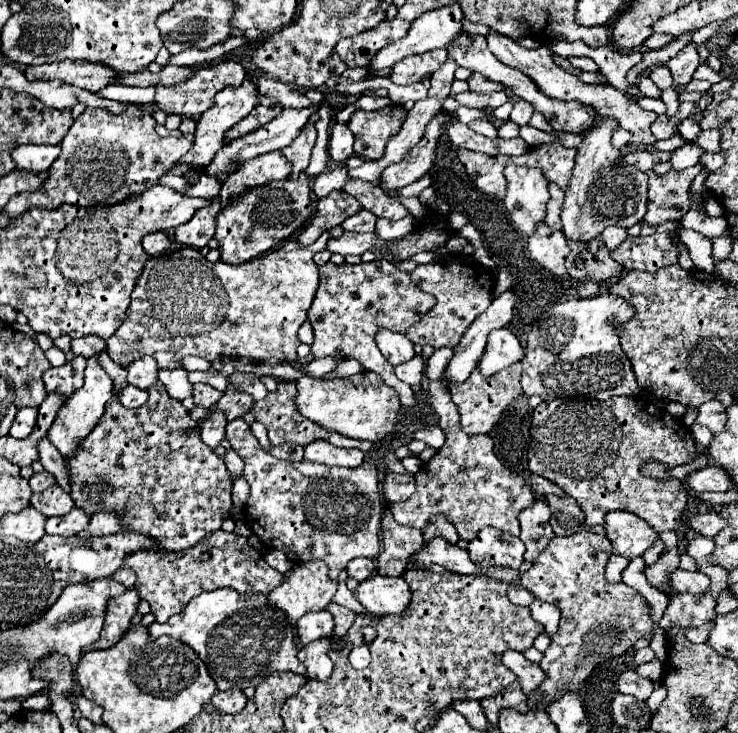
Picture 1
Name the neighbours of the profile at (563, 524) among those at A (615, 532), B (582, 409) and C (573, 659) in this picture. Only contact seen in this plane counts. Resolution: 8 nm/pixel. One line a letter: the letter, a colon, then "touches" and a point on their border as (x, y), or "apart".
A: apart
B: touches (579, 507)
C: touches (571, 534)

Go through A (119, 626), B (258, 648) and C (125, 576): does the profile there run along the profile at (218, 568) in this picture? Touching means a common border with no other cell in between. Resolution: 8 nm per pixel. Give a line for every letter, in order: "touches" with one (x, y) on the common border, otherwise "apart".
A: touches (138, 592)
B: touches (210, 591)
C: touches (134, 572)

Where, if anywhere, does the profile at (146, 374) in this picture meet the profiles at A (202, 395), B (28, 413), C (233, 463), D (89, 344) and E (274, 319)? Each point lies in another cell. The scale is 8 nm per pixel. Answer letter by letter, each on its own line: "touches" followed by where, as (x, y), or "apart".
A: apart
B: apart
C: apart
D: apart
E: touches (143, 356)

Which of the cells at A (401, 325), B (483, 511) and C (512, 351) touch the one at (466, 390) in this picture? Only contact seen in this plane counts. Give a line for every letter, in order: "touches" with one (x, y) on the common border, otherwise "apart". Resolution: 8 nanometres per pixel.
A: apart
B: touches (459, 417)
C: touches (495, 372)

